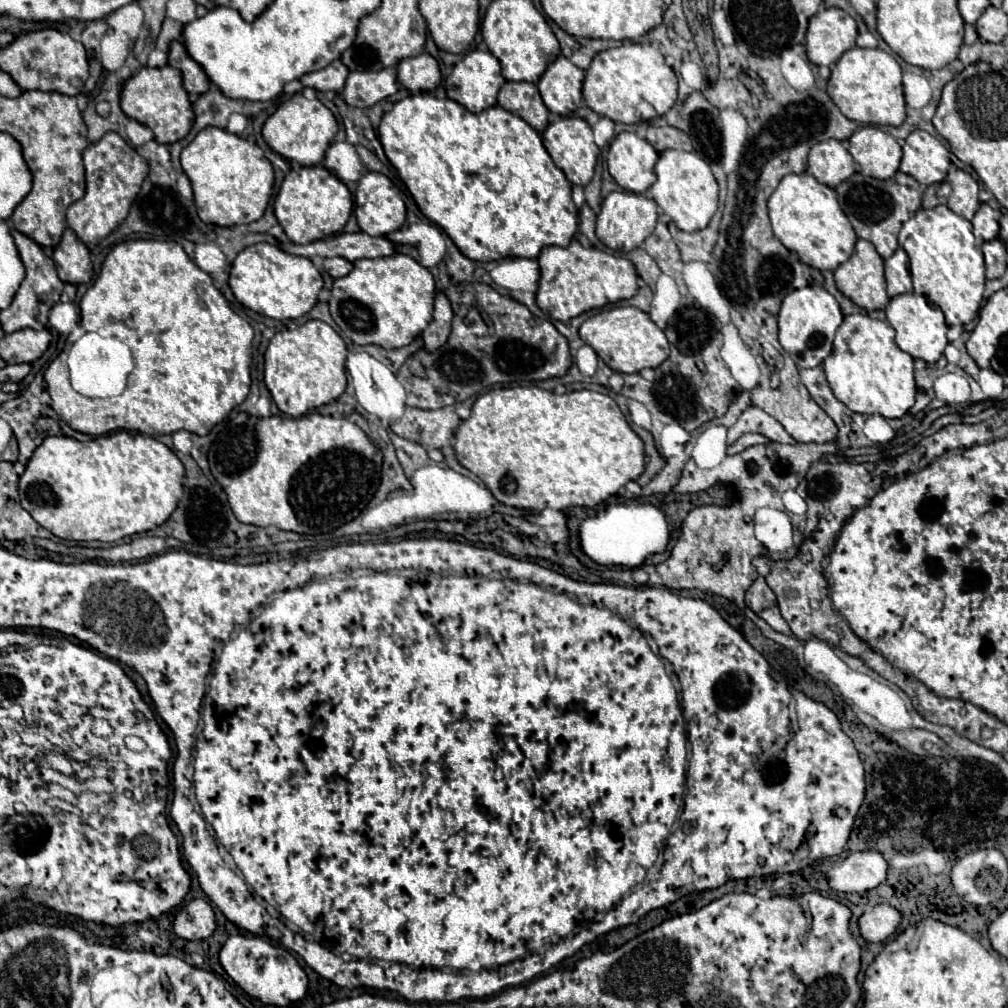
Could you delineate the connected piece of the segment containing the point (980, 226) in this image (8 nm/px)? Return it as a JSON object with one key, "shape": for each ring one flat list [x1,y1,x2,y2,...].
{"shape":[[981,204,981,206,979,206,979,210,975,212,971,224,973,224,973,234,975,234,975,238,977,238,979,242,993,240,993,238,997,238,997,234,999,234,997,214,995,214,995,210,993,210,991,206,987,206,987,204]]}

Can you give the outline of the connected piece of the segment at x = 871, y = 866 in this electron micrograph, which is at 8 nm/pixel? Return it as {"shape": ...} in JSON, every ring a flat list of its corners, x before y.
{"shape":[[853,852,825,872,837,892,865,892,879,886,887,876,887,862,879,852]]}

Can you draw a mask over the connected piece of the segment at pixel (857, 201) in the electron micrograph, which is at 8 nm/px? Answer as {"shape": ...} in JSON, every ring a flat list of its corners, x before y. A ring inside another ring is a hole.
{"shape":[[897,172,893,178,877,180,863,174,853,174,845,182,837,186,839,206,849,218,855,234,867,242,871,242,881,258,889,258,897,248,897,234,901,224,909,220,921,208,921,184,917,184,911,176]]}

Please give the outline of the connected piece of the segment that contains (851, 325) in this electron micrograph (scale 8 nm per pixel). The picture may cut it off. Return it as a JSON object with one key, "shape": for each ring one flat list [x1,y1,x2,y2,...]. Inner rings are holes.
{"shape":[[851,314,837,328,833,352,823,360,833,394,853,412,901,418,915,404,913,358,895,344,895,330,889,322]]}

